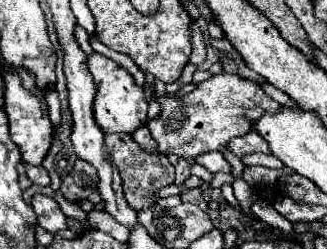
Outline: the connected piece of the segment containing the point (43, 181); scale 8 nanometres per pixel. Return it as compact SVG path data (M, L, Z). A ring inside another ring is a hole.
M25 164L27 168L27 176L33 184L37 186L49 186L51 184L51 178L49 178L49 172L43 168L43 166L33 166L33 164Z

